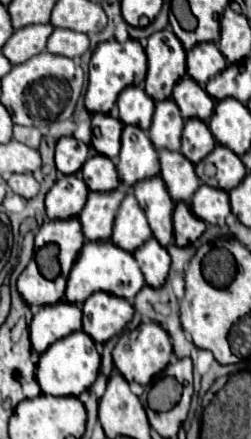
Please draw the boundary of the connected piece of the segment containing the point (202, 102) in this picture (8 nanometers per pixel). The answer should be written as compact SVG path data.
M184 75L174 85L172 99L178 103L178 107L186 119L196 117L196 119L208 121L208 117L214 111L214 99L208 97L206 89L200 87L196 81L192 81L192 77L188 77L188 75Z

